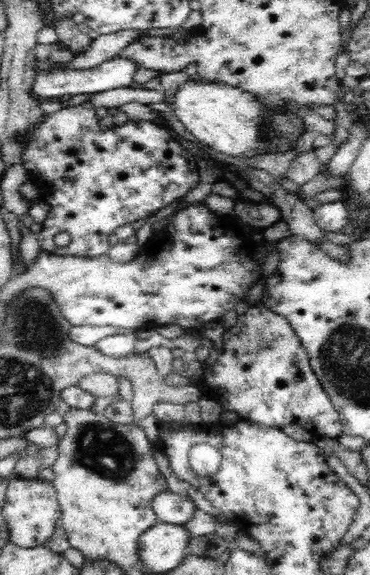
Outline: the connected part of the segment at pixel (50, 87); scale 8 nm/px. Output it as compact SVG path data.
M114 58L106 61L98 67L79 71L78 69L63 69L58 67L54 71L42 71L34 76L32 92L34 97L65 99L80 94L96 94L120 87L133 86L132 77L138 70L138 64L124 58Z

